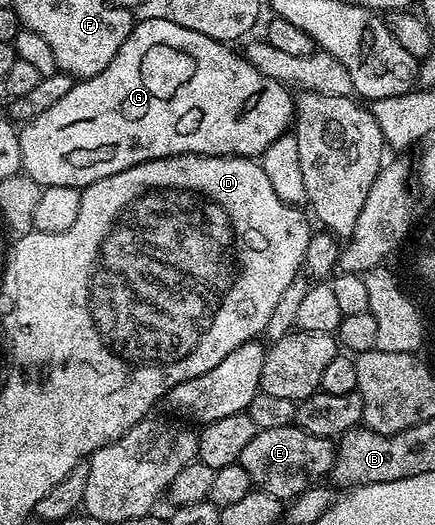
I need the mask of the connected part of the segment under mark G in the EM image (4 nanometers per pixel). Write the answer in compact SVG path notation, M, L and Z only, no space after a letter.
M168 16L154 17L144 21L136 20L131 26L129 39L125 39L125 43L121 43L121 51L117 51L117 55L113 55L113 63L109 63L109 67L105 67L105 71L92 77L76 80L72 84L69 95L64 95L54 107L49 107L49 111L37 115L18 130L21 159L23 160L22 172L44 187L56 185L57 187L73 187L81 191L86 185L97 183L97 179L117 175L117 171L125 171L134 165L162 157L196 153L206 157L258 158L267 150L269 143L273 143L275 139L283 136L292 128L295 103L288 86L283 85L280 81L269 79L269 75L261 75L261 71L257 71L242 52L234 53L231 49L234 48L230 44L217 39L209 39L209 35L201 35L198 31L189 31L189 27L181 27L177 23L173 23Z

